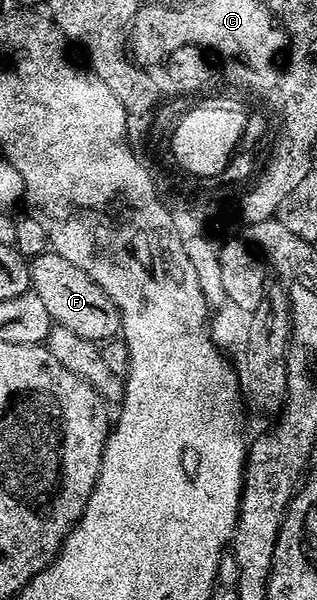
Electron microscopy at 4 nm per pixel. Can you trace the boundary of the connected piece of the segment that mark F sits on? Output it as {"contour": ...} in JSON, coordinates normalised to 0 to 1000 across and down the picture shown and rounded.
{"contour":[[[155,417],[98,428],[95,452],[98,485],[132,497],[145,520],[177,540],[208,543],[208,550],[233,550],[233,557],[259,557],[259,563],[306,570],[356,565],[375,555],[379,522],[303,472],[268,453],[246,450],[246,443],[233,443],[233,437],[208,437],[208,430]]]}

